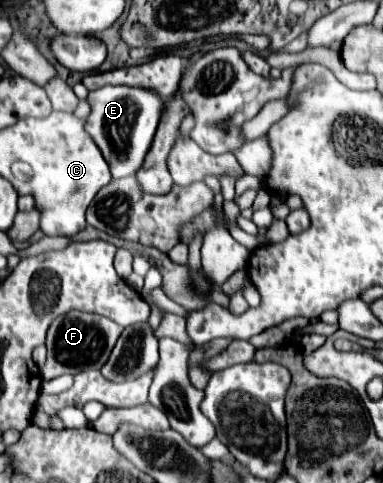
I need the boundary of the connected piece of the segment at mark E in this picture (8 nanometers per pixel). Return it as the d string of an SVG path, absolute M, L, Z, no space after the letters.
M102 86L88 94L90 116L86 118L86 132L94 138L104 160L110 166L112 178L136 174L150 148L154 132L162 114L162 98L150 88L134 86Z

